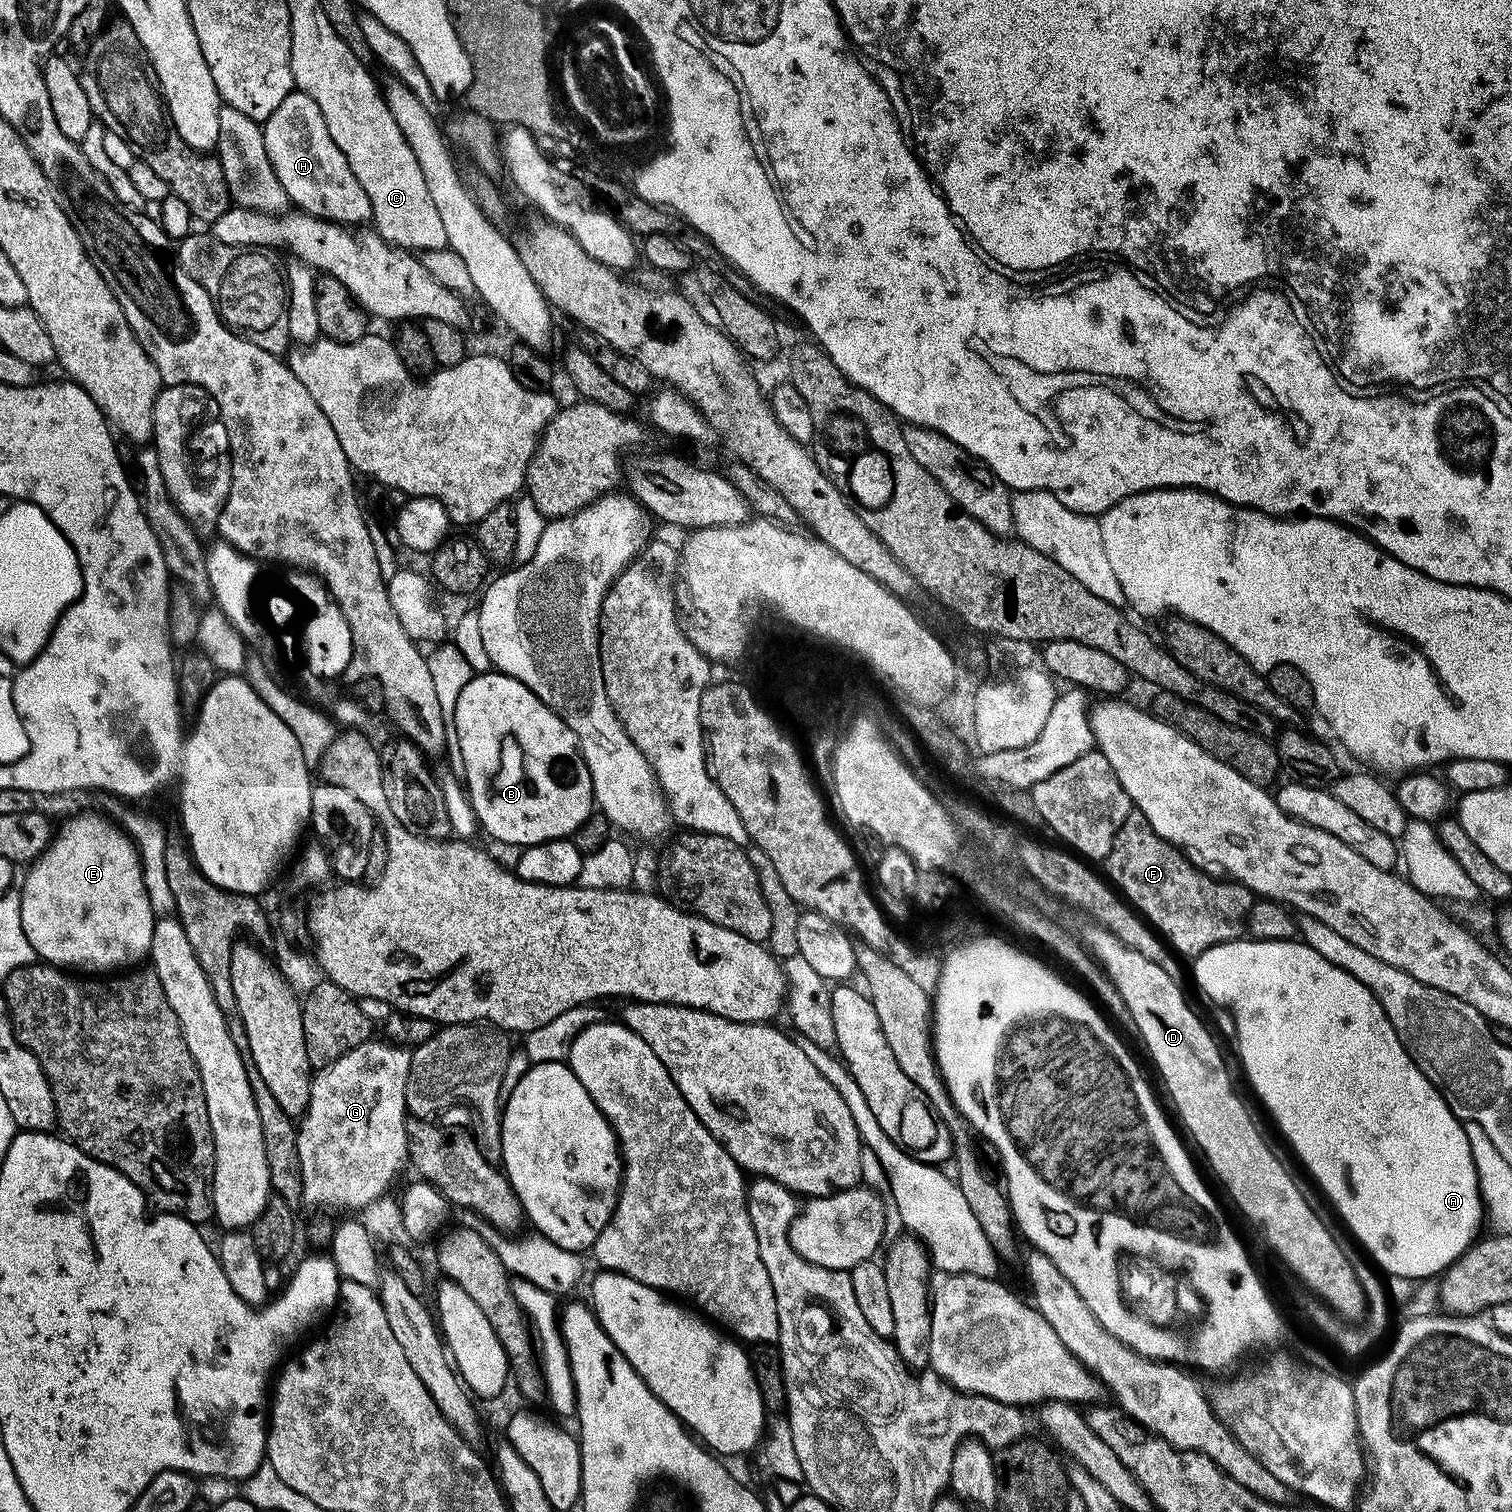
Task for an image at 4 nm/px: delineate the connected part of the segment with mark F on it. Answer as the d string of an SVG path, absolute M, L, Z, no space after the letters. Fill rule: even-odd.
M1134 810L1126 814L1126 822L1122 822L1118 834L1114 834L1114 846L1110 846L1110 854L1102 868L1121 897L1181 957L1201 956L1216 944L1228 944L1245 935L1254 893L1245 884L1209 876L1194 867L1180 849L1154 831L1140 812Z

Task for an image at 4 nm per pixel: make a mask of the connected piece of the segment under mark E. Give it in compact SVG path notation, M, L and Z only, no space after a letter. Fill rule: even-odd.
M95 810L79 811L61 820L64 821L58 824L52 839L48 841L48 845L44 848L44 853L31 861L30 867L27 869L29 872L24 876L24 885L18 888L22 930L30 942L33 953L35 953L41 961L55 964L65 970L79 970L84 974L108 974L113 970L123 969L125 966L139 965L141 961L143 961L140 959L142 959L143 956L145 959L145 957L151 953L154 926L156 925L158 916L152 911L150 899L146 894L146 887L143 886L140 856L135 845L132 843L131 837L129 837L119 825L109 819L107 815Z

